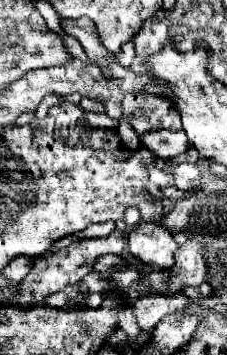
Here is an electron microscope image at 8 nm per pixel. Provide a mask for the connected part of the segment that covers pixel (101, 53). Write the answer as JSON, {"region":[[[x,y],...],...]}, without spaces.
{"region":[[[59,17],[59,23],[61,23],[61,29],[67,35],[75,37],[83,45],[83,49],[89,55],[89,59],[101,67],[101,71],[109,79],[110,65],[115,62],[115,57],[113,53],[103,47],[103,43],[99,39],[99,33],[97,33],[97,27],[93,25],[93,21],[89,17],[77,17],[77,19]]]}

